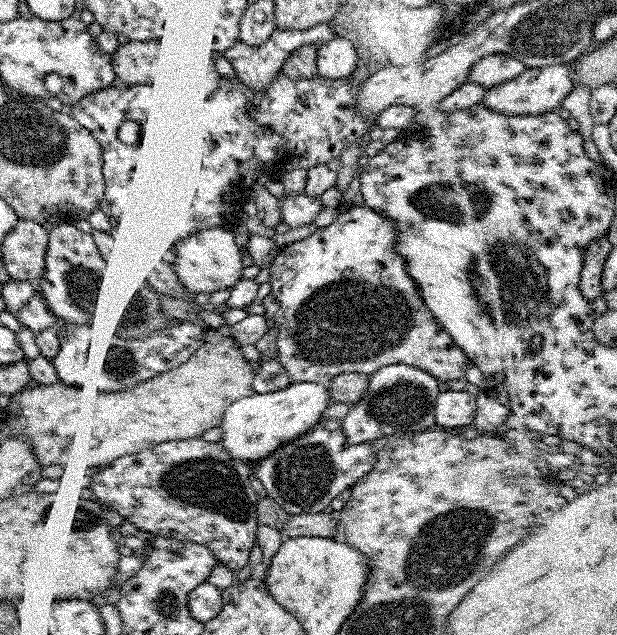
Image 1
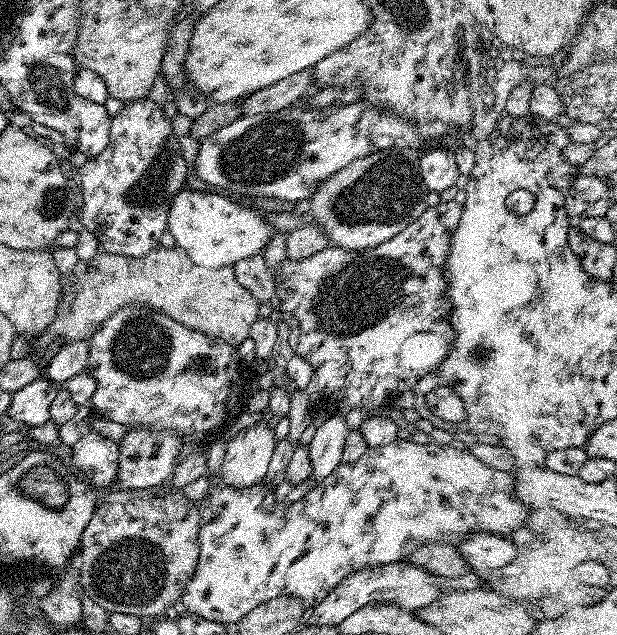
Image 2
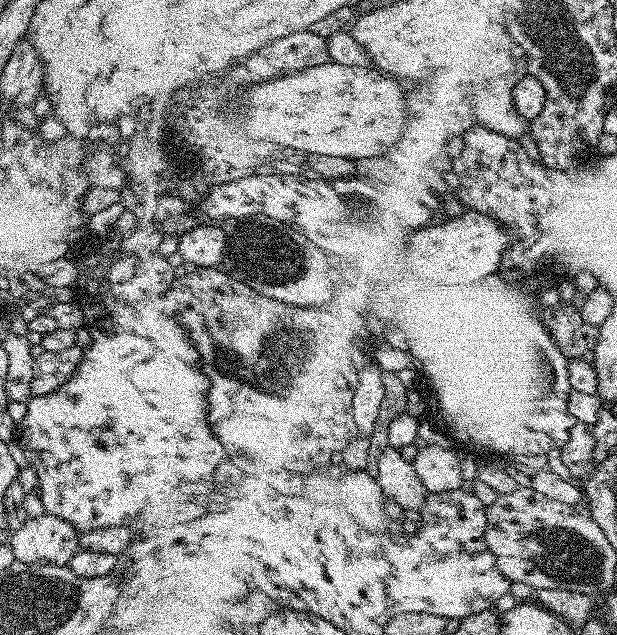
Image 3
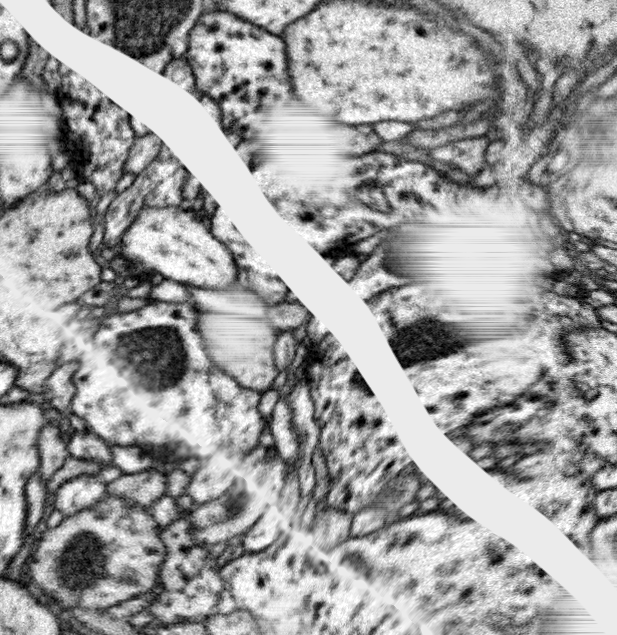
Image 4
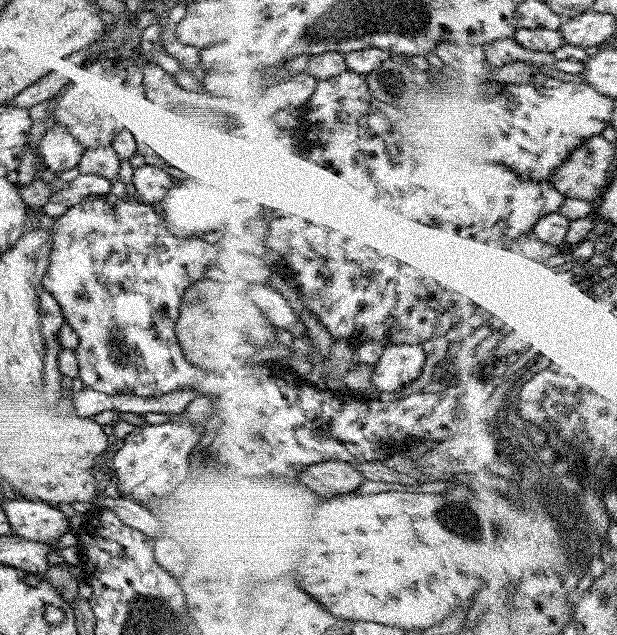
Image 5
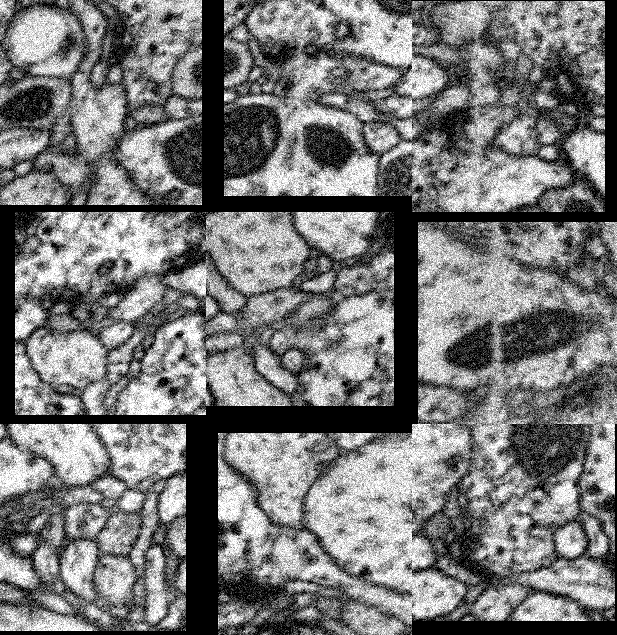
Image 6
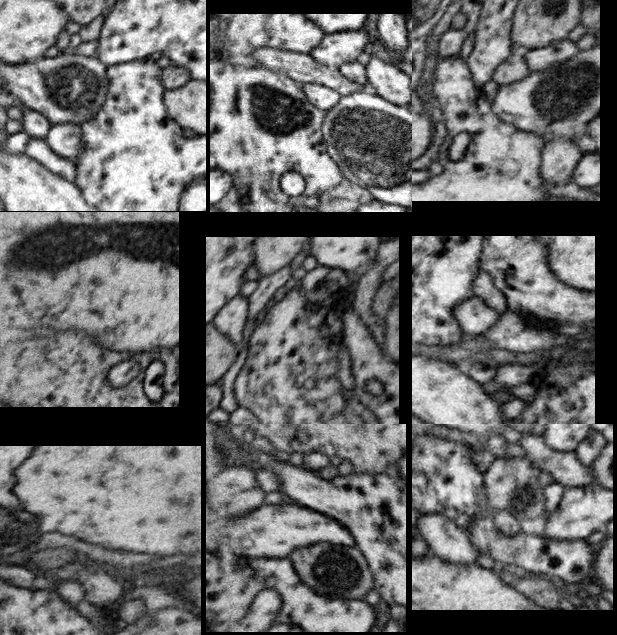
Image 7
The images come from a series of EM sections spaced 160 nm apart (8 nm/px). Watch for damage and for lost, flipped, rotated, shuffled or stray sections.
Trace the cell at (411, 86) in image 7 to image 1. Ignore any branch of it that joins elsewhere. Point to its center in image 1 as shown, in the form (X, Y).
(537, 90)

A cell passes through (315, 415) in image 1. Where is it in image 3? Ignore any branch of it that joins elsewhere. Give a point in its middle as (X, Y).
(457, 254)

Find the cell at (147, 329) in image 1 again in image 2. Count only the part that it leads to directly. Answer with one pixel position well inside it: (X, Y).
(145, 461)

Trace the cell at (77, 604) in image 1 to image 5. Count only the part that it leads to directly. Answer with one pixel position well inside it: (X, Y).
(34, 520)

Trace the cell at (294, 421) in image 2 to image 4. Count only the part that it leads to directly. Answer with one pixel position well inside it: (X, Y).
(240, 506)

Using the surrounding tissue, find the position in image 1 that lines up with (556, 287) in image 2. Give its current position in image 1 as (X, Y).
(548, 242)

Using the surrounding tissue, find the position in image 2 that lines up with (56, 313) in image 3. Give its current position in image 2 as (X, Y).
(577, 195)

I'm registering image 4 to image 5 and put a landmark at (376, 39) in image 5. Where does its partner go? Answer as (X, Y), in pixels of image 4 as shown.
(378, 542)

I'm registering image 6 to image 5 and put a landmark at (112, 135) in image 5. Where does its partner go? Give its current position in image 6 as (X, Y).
(135, 551)

